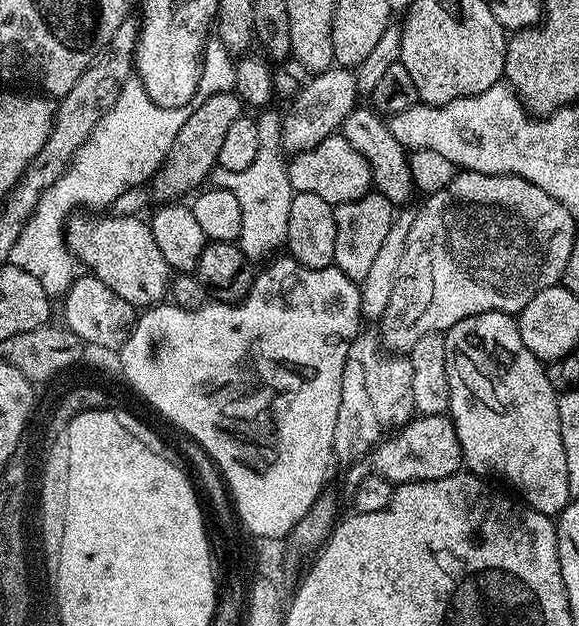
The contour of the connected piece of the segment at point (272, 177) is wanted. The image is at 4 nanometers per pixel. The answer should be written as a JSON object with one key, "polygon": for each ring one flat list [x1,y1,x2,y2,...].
{"polygon":[[272,108,265,109,257,115,260,146,251,166,245,167,242,172,217,167,210,176,215,187,231,191,239,201,241,234,236,242,241,252,252,262,258,261,258,258,272,251,277,245,283,245,286,239,288,213,295,192,287,176,285,161,282,160,284,149,281,117,281,113,272,111]]}

